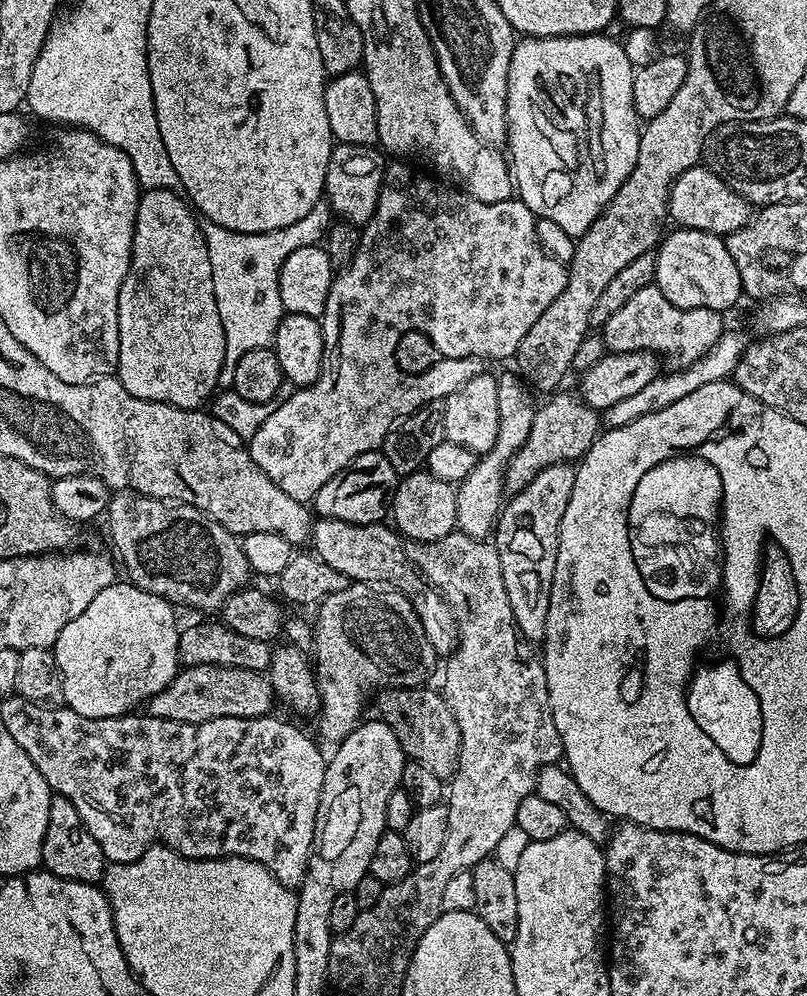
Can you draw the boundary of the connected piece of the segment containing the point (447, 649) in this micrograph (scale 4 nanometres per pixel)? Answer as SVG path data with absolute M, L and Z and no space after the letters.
M320 518L313 523L310 544L316 547L313 548L315 555L319 556L322 562L326 562L326 566L338 570L338 574L346 574L349 581L387 586L402 593L420 615L420 621L426 630L426 638L430 642L433 653L437 657L447 658L455 652L456 641L460 639L452 609L448 607L444 597L412 567L401 537L386 525L387 523L384 522L351 524Z

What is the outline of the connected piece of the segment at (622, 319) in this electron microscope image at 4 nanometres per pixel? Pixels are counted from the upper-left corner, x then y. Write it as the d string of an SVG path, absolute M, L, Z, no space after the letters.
M655 283L638 290L617 313L603 324L600 335L611 352L655 352L673 360L677 369L684 368L705 356L726 331L725 317L714 310L686 310L669 302Z

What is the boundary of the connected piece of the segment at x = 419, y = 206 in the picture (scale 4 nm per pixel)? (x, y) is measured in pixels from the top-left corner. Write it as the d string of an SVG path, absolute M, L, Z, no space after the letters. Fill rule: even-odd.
M389 163L384 169L384 185L380 191L376 212L370 218L370 222L363 225L360 245L350 262L350 266L343 269L333 279L330 286L330 294L326 298L326 310L320 320L324 335L324 361L319 380L310 385L309 388L297 388L296 393L283 402L282 406L279 406L278 410L275 410L266 422L263 422L261 428L250 441L250 451L254 462L264 471L266 478L270 478L270 482L274 482L282 490L286 490L286 494L290 494L290 498L305 505L316 497L318 490L322 490L322 486L326 486L326 482L330 482L330 478L334 478L334 474L338 474L346 466L350 466L350 462L354 462L354 458L367 452L377 451L383 445L386 434L391 430L394 422L403 420L405 416L411 412L417 412L420 408L447 400L450 394L454 394L454 390L462 390L462 386L466 386L466 382L470 382L470 378L481 375L482 368L480 368L479 358L511 359L521 344L522 338L526 336L527 330L530 330L530 327L538 322L539 315L546 310L546 307L550 306L551 302L554 302L554 298L558 298L566 286L568 272L565 263L562 260L561 262L556 260L540 247L540 240L536 232L538 218L519 198L503 200L502 202L478 202L478 198L474 198L468 192L453 186L451 183L441 182L439 179L436 179L437 181L431 180L430 177L415 172L412 169L415 167L411 163L392 163ZM410 332L426 334L434 346L437 346L441 357L444 357L434 366L430 366L430 370L413 376L407 376L406 373L401 372L400 367L394 362L394 347L398 346L398 341L402 338L403 333Z

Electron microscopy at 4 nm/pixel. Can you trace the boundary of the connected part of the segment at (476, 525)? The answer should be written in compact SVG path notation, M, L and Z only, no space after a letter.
M512 370L497 377L498 386L498 438L490 451L483 453L476 461L475 468L456 491L457 529L476 539L491 535L495 520L504 500L504 470L510 458L525 444L534 422L538 402L533 389Z

